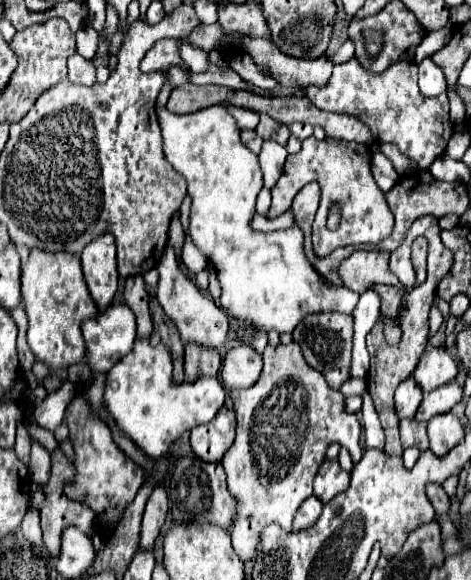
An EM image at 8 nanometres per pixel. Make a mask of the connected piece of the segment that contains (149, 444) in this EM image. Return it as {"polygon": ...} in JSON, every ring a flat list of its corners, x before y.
{"polygon":[[136,340,134,350,130,354,126,354,122,360,118,360,114,364,114,368,108,372,104,402,110,410,110,414,114,416,118,428,144,454,148,454,150,458,160,458,166,454,166,450,170,450,170,446,180,438,180,434,184,430,190,430,198,424,206,424,220,412,220,408,224,406,224,388,218,382,218,378,200,378,194,384,182,382,176,386,172,382,172,358,170,358,168,348,164,344,158,344,156,348,152,348,148,344,148,340]]}

